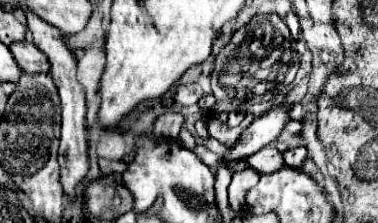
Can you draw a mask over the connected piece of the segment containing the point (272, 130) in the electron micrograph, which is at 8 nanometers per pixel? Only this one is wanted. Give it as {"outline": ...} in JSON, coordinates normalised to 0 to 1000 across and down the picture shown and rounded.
{"outline":[[[728,480],[728,489],[706,498],[701,516],[680,525],[632,605],[632,623],[622,632],[616,659],[601,668],[590,713],[601,731],[616,731],[616,722],[632,722],[632,713],[648,713],[648,704],[669,695],[690,659],[701,659],[717,632],[728,632],[738,614],[738,596],[749,587],[759,543],[765,543],[765,480]]]}

